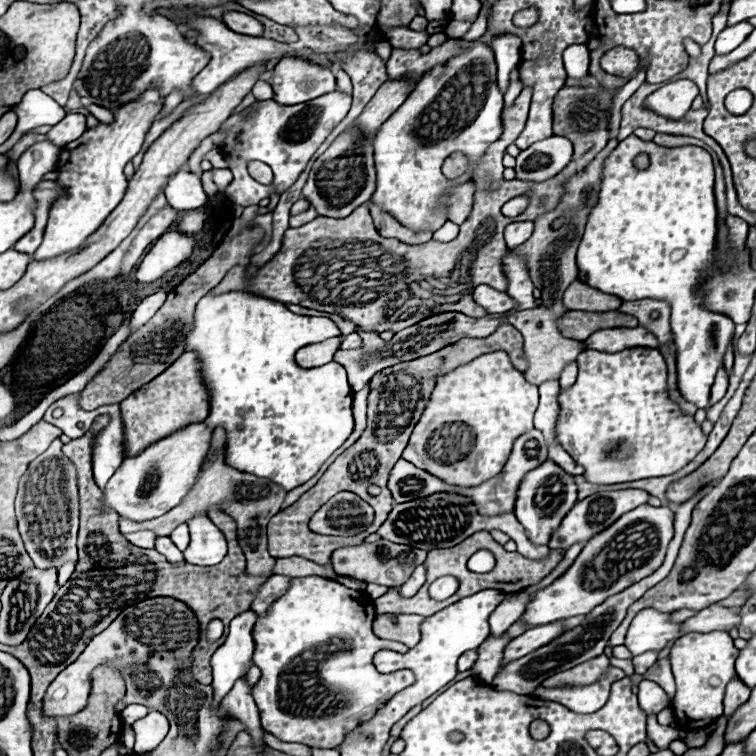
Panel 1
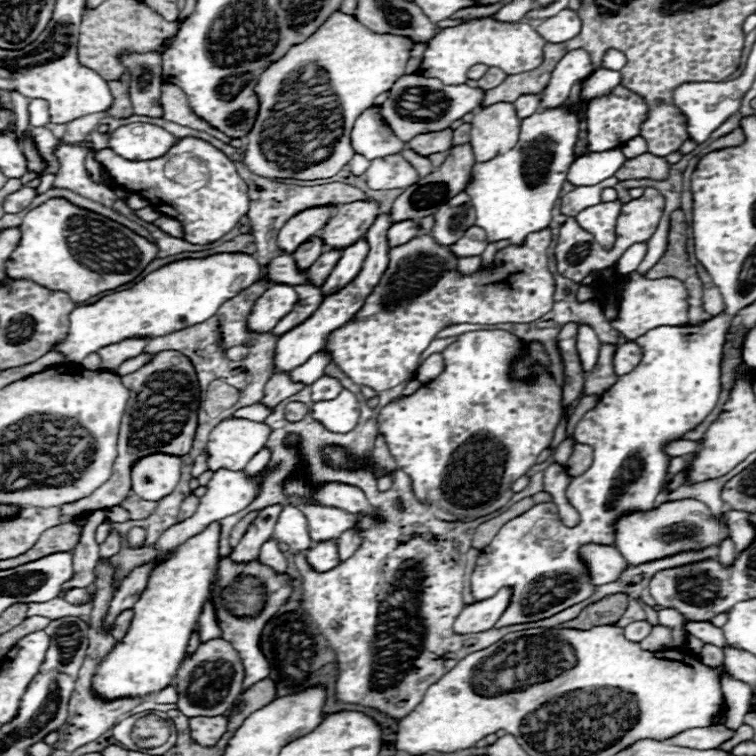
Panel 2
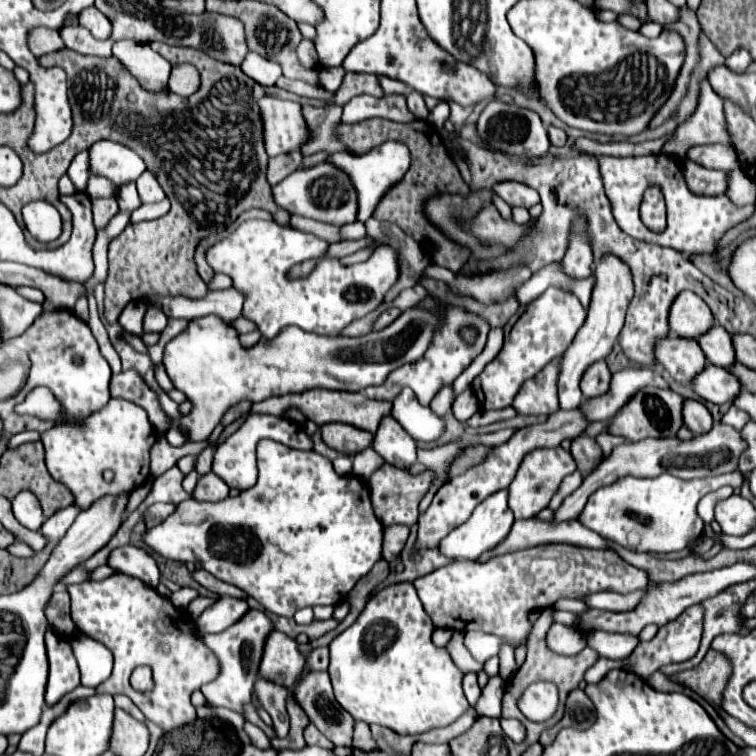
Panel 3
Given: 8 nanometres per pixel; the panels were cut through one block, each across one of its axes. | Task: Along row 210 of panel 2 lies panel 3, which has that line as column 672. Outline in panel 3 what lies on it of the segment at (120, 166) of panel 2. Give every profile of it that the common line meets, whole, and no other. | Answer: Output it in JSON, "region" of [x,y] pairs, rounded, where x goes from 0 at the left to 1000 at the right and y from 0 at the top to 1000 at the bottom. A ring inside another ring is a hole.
{"region":[[[881,204],[870,206],[849,206],[849,209],[815,209],[815,206],[794,206],[794,228],[799,235],[799,249],[802,259],[810,267],[810,280],[817,294],[817,299],[833,310],[836,315],[873,323],[873,325],[886,325],[907,339],[913,336],[942,336],[947,331],[947,320],[955,315],[955,310],[987,291],[995,280],[997,272],[971,272],[963,267],[963,262],[955,259],[921,259],[910,251],[907,238],[902,233],[902,214],[894,209],[886,209]],[[870,243],[878,254],[881,272],[884,272],[884,299],[878,307],[868,310],[860,302],[852,299],[847,291],[844,280],[844,267],[849,265],[849,257],[857,246]]]}

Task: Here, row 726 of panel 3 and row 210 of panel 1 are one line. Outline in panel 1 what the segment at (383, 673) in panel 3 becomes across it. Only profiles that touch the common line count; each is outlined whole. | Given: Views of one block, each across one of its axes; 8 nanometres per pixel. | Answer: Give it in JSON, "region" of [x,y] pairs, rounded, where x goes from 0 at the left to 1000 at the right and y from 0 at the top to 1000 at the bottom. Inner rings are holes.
{"region":[[[603,50],[611,69],[601,77],[595,77],[585,87],[569,90],[550,111],[550,116],[542,122],[540,132],[503,167],[497,183],[495,183],[495,217],[497,217],[497,254],[492,259],[492,267],[505,272],[511,280],[516,280],[524,291],[529,291],[534,299],[545,304],[579,304],[593,288],[587,280],[587,272],[579,267],[582,259],[587,259],[587,251],[606,241],[619,241],[624,233],[614,230],[603,235],[601,241],[585,233],[585,217],[587,209],[593,209],[598,201],[614,201],[624,214],[630,214],[640,198],[656,188],[664,177],[661,151],[664,151],[664,122],[656,111],[656,79],[653,66],[646,58],[638,58],[632,53],[614,53]]]}

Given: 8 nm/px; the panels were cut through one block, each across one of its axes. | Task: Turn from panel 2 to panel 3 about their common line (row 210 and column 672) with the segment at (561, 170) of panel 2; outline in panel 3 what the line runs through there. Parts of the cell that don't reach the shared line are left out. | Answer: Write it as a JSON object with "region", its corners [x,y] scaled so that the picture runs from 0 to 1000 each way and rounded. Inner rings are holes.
{"region":[[[979,622],[966,627],[952,627],[944,632],[926,635],[902,635],[889,627],[873,627],[870,632],[841,632],[825,630],[810,638],[810,643],[799,643],[788,648],[770,680],[767,690],[780,701],[791,704],[799,712],[812,714],[815,720],[844,728],[844,730],[894,730],[905,728],[915,714],[929,706],[929,685],[921,677],[923,661],[950,648],[958,640],[968,646],[979,646],[984,638],[984,627]]]}

